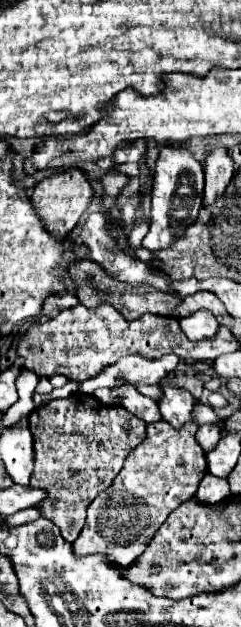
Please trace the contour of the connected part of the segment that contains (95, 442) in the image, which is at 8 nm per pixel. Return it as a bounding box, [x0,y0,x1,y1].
[29,393,147,543]

